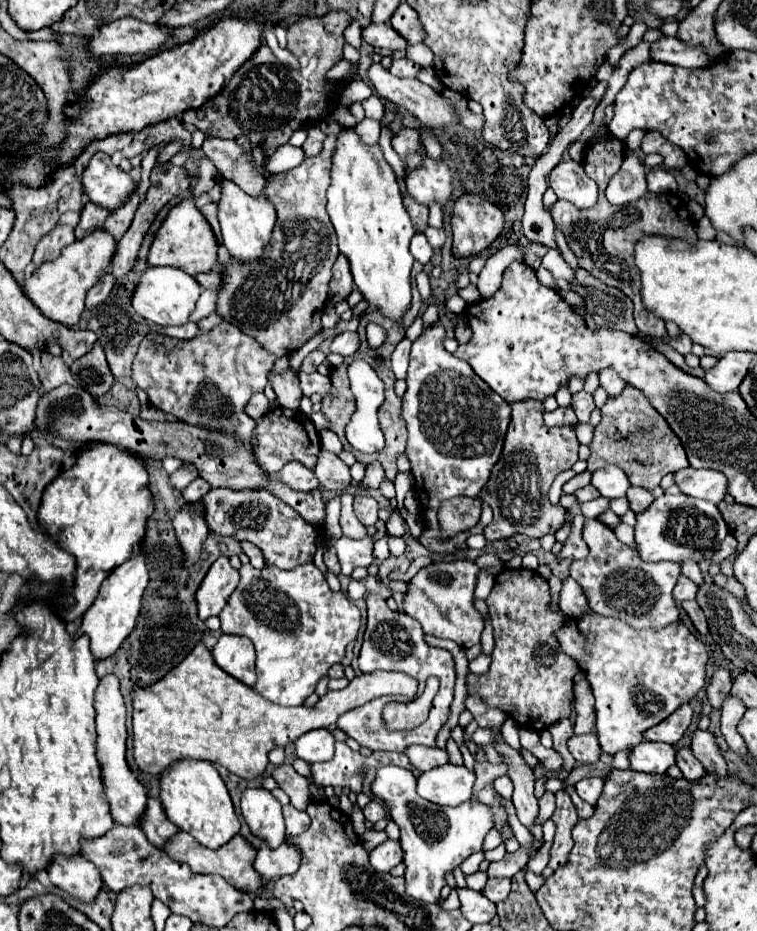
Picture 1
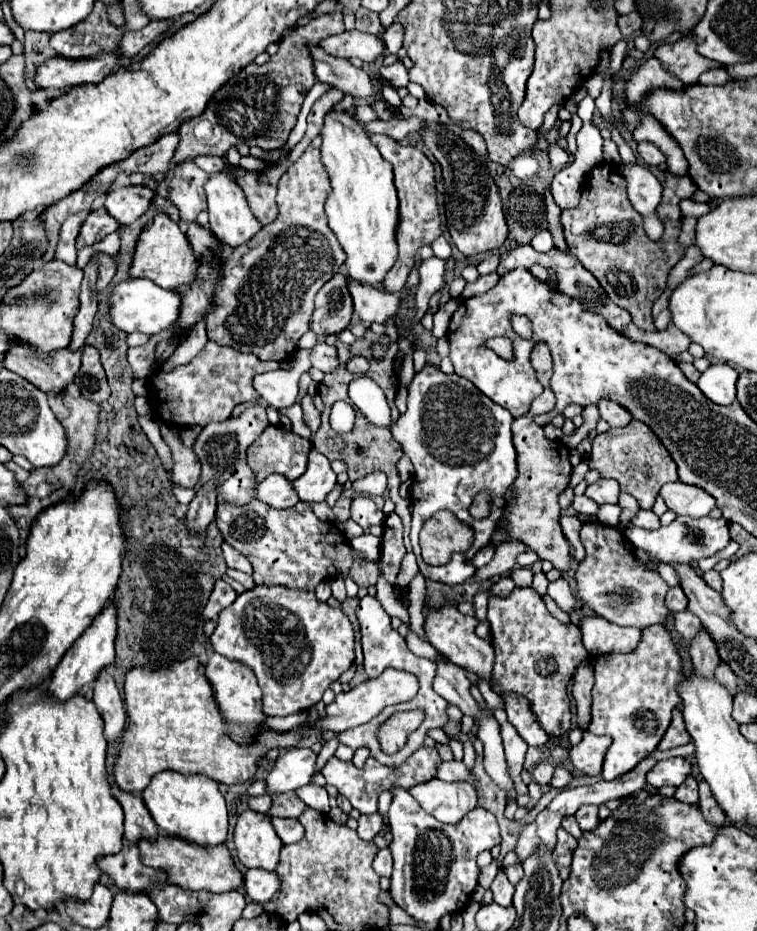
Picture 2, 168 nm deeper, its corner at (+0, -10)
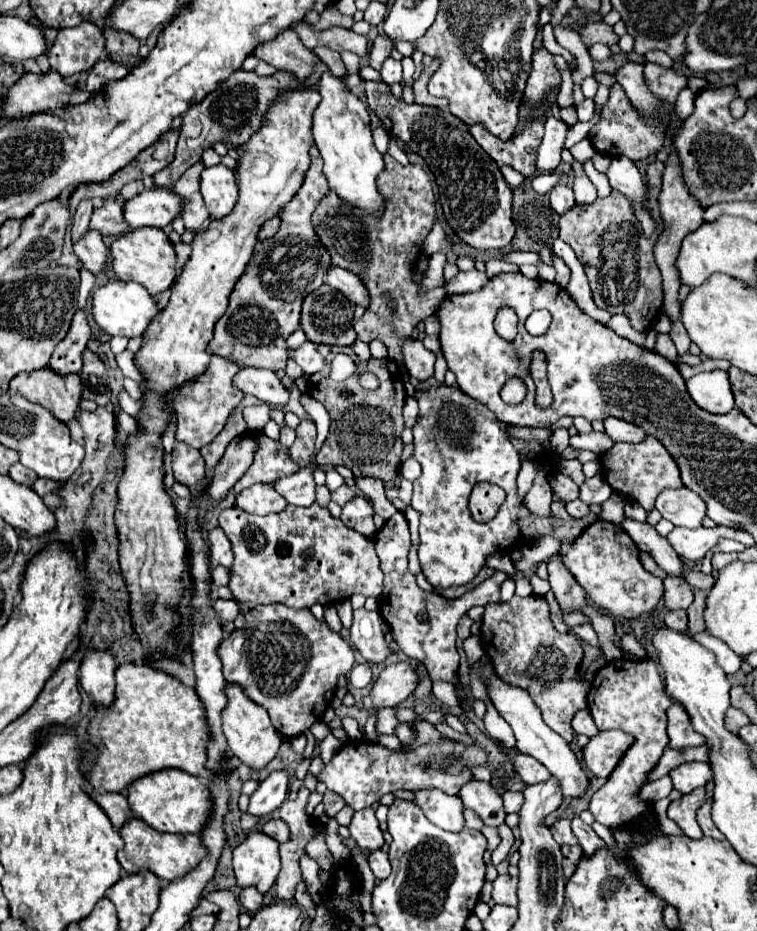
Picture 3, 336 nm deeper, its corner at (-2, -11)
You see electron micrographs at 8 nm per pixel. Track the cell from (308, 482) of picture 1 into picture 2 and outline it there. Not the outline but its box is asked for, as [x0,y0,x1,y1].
[255,475,297,509]

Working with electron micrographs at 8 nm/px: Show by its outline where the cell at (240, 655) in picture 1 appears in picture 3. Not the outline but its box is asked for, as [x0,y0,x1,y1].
[221,682,281,770]

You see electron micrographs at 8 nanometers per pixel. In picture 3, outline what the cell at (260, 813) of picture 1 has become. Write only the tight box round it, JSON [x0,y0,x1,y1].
[233,832,279,894]

